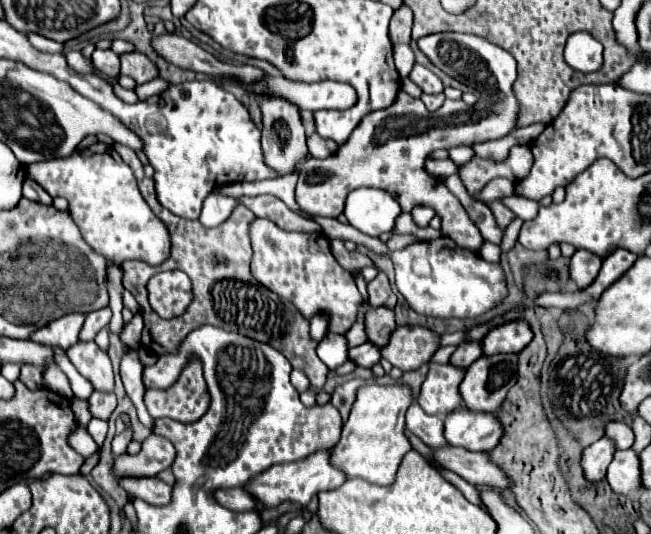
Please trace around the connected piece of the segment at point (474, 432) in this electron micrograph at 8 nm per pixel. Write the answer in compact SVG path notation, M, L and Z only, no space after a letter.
M457 409L445 419L445 439L449 445L469 451L489 451L501 437L501 425L495 415Z

